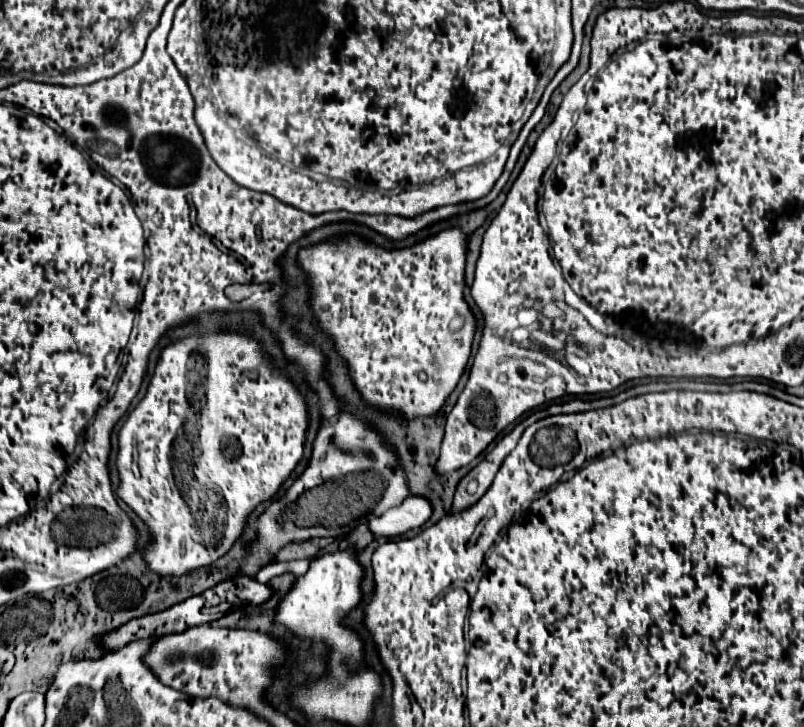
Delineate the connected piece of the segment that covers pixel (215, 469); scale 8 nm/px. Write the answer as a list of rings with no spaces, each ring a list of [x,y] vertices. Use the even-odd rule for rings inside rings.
[[[201,333],[197,337],[181,339],[171,347],[165,347],[159,363],[155,367],[155,373],[151,377],[147,395],[143,401],[129,413],[125,425],[119,431],[119,455],[117,455],[117,469],[121,477],[121,485],[117,489],[117,495],[145,521],[153,535],[153,543],[147,547],[145,561],[151,571],[161,573],[161,575],[183,575],[191,569],[211,565],[217,561],[221,555],[225,555],[235,539],[241,535],[245,527],[245,517],[255,509],[257,503],[271,499],[281,483],[289,477],[289,473],[295,469],[297,461],[303,455],[303,441],[305,441],[305,429],[307,429],[307,411],[305,411],[305,401],[297,393],[297,389],[291,385],[289,379],[285,379],[275,367],[269,363],[269,359],[261,353],[259,345],[255,339],[239,335],[239,333]],[[187,499],[195,499],[195,505],[189,505]]]

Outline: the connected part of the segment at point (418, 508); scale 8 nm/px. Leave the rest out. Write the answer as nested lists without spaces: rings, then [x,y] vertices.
[[[407,497],[401,505],[369,521],[369,531],[377,537],[399,537],[407,529],[421,527],[431,515],[431,505],[423,497]]]

